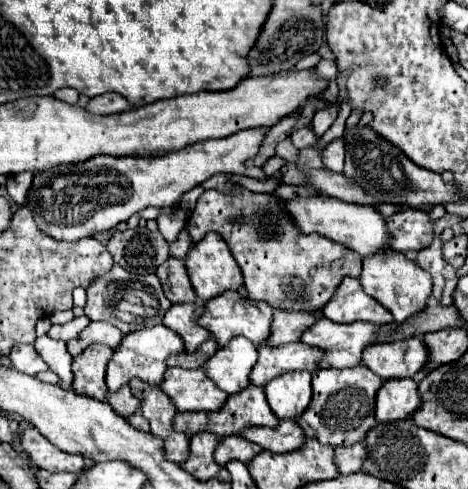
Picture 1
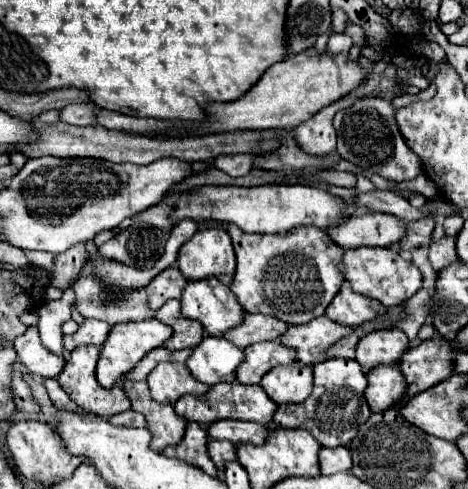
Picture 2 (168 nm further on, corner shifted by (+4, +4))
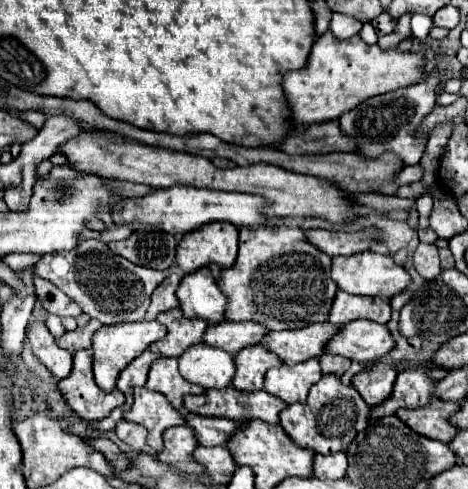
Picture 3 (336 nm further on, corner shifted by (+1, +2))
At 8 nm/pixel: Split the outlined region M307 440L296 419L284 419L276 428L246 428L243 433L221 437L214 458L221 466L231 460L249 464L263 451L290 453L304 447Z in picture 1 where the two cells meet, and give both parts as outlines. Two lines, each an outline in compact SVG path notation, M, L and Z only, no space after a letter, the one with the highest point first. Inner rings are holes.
M296 419L280 420L276 428L246 428L240 436L259 444L264 451L280 454L304 447L308 440Z
M240 434L221 437L217 449L214 452L214 458L218 464L225 466L231 460L240 460L240 462L249 464L251 459L257 457L264 451L259 444L247 440Z

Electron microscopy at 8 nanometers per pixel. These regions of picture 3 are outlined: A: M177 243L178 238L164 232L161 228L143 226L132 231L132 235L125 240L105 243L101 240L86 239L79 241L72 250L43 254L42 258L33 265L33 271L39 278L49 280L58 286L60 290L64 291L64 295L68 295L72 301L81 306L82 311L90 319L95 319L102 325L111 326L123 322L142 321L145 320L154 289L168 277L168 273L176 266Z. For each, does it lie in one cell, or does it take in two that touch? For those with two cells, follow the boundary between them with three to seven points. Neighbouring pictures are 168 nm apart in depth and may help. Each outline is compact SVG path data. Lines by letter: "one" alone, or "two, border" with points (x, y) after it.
A: two, border (107, 243), (107, 247), (114, 253), (138, 265), (155, 269), (171, 269)

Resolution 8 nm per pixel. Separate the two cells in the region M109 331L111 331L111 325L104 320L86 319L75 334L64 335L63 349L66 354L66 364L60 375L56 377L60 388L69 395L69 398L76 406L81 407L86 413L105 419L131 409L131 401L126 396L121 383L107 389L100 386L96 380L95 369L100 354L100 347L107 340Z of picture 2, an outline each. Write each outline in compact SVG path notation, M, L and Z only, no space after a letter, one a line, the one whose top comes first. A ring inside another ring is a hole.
M86 319L75 334L64 335L63 349L65 354L77 347L92 345L102 347L111 331L111 325L104 320Z
M86 345L75 348L75 350L66 354L65 367L60 375L56 377L56 380L59 381L60 388L69 395L69 398L76 406L81 407L86 413L109 419L110 416L131 409L131 401L126 396L121 383L107 389L97 382L95 369L99 354L100 347L97 346Z

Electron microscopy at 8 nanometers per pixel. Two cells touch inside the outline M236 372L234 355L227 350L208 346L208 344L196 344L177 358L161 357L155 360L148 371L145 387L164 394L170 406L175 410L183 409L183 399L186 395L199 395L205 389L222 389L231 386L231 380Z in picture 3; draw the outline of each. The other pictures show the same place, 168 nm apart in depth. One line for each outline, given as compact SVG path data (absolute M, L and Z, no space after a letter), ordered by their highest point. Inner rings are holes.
M204 343L188 348L177 360L183 378L204 389L231 386L236 372L234 355Z
M161 357L152 363L145 387L164 394L175 410L183 409L183 399L186 395L199 395L205 392L204 388L183 378L179 372L178 360L173 357Z

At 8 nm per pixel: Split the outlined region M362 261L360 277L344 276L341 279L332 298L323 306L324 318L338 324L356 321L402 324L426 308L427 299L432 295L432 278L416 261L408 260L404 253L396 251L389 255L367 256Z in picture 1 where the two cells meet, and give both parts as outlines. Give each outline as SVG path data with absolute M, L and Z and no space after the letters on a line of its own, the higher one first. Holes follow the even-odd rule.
M396 251L389 255L367 256L362 261L362 272L358 279L363 290L391 313L395 323L402 324L426 308L427 299L432 295L432 278L416 261L408 260L404 253Z
M344 276L332 298L322 309L323 317L338 324L350 322L372 322L386 325L394 318L379 301L366 294L361 281L355 277Z

